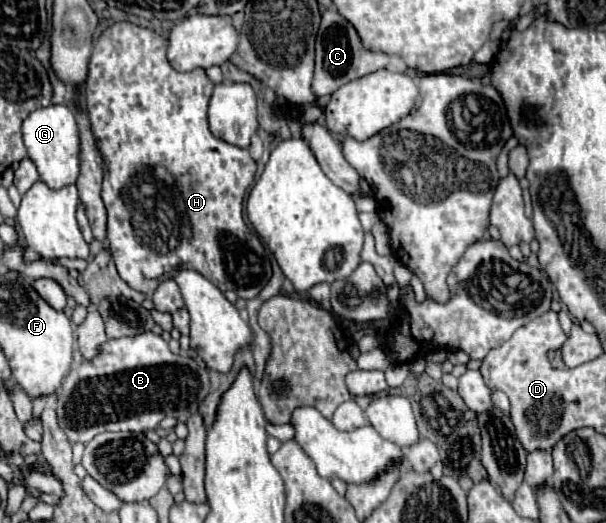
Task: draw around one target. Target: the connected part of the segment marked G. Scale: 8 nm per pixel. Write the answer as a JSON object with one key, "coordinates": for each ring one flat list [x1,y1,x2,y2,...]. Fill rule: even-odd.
{"coordinates":[[52,104,48,108,38,108,22,124,24,146,28,156,34,160,40,180,44,180,52,190,60,190,68,184,76,184,80,174,80,134,78,122,66,104]]}

